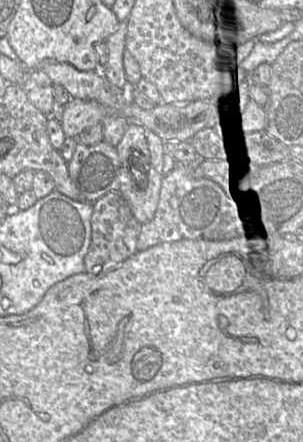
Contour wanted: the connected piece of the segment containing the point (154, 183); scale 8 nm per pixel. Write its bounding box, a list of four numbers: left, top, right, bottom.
[118,166,163,224]

